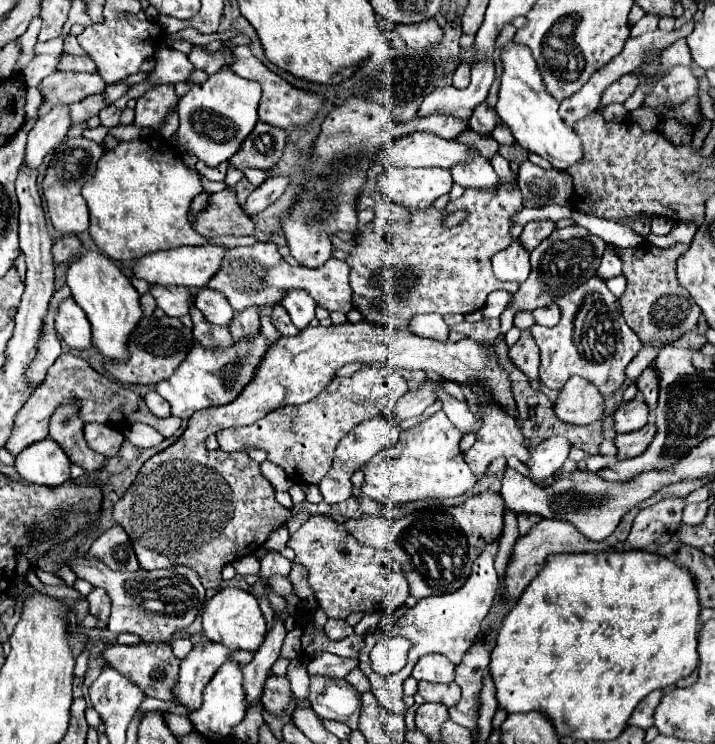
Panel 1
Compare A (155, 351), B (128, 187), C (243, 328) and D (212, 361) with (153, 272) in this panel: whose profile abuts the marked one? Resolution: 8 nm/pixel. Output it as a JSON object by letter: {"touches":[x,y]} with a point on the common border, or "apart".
{"A":"apart","B":{"touches":[182,245]},"C":"apart","D":"apart"}

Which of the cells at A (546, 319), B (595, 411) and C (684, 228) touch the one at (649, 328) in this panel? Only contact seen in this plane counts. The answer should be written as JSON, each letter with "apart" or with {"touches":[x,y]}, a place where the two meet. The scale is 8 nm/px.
{"A":"apart","B":"apart","C":{"touches":[666,247]}}

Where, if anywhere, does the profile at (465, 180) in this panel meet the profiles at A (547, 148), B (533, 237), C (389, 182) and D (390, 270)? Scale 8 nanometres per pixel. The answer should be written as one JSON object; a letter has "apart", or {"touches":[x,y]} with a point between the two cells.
{"A":"apart","B":"apart","C":{"touches":[451,177]},"D":{"touches":[483,190]}}

